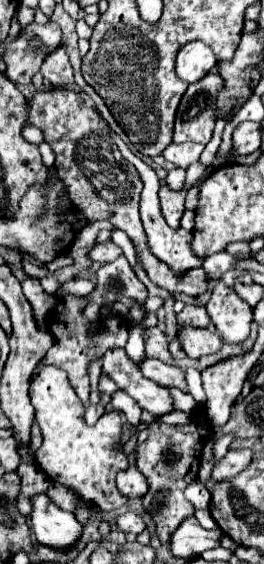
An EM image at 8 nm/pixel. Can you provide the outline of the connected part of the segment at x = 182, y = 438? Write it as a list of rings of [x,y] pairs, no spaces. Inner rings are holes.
[[[197,407],[191,415],[191,423],[187,425],[167,425],[153,417],[149,411],[141,411],[141,421],[147,425],[149,439],[137,445],[135,467],[145,475],[149,483],[149,491],[141,497],[143,507],[155,521],[155,531],[161,543],[169,541],[169,535],[179,527],[181,521],[195,513],[195,507],[185,499],[185,489],[197,481],[199,465],[201,465],[201,449],[203,443],[211,439],[211,425],[207,423],[207,415],[203,407]]]

